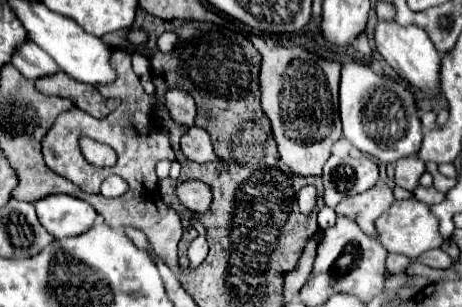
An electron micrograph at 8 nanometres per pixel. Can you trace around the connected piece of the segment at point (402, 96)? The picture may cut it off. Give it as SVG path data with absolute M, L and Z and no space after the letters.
M361 59L343 63L339 83L339 109L343 121L343 137L347 137L359 151L383 163L395 163L401 157L419 153L423 137L413 91L391 77L375 73L369 63Z

